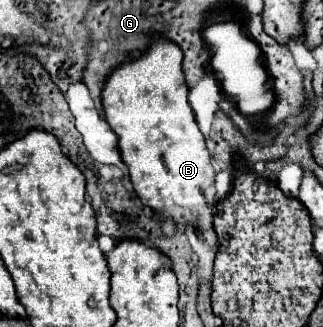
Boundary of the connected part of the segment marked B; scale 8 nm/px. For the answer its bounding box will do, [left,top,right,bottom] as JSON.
[103,39,217,251]

